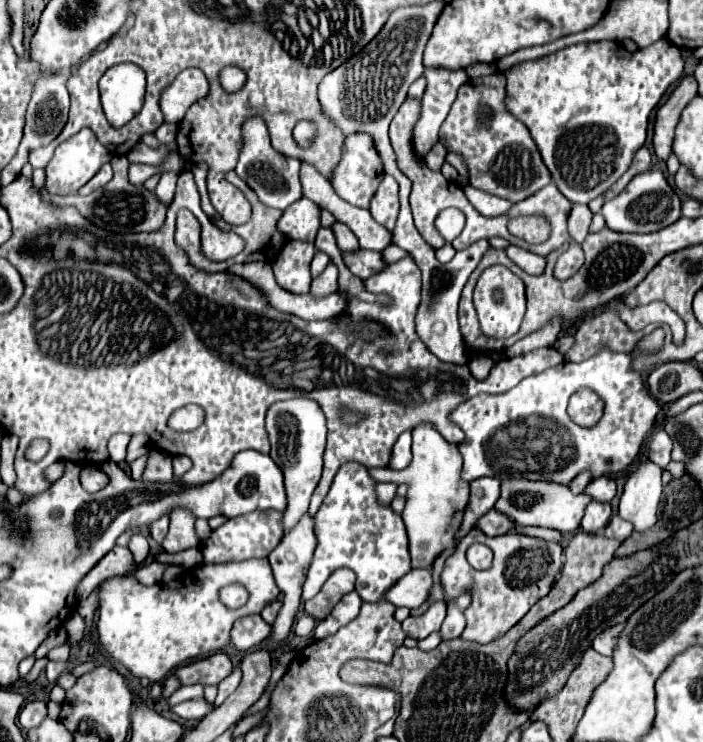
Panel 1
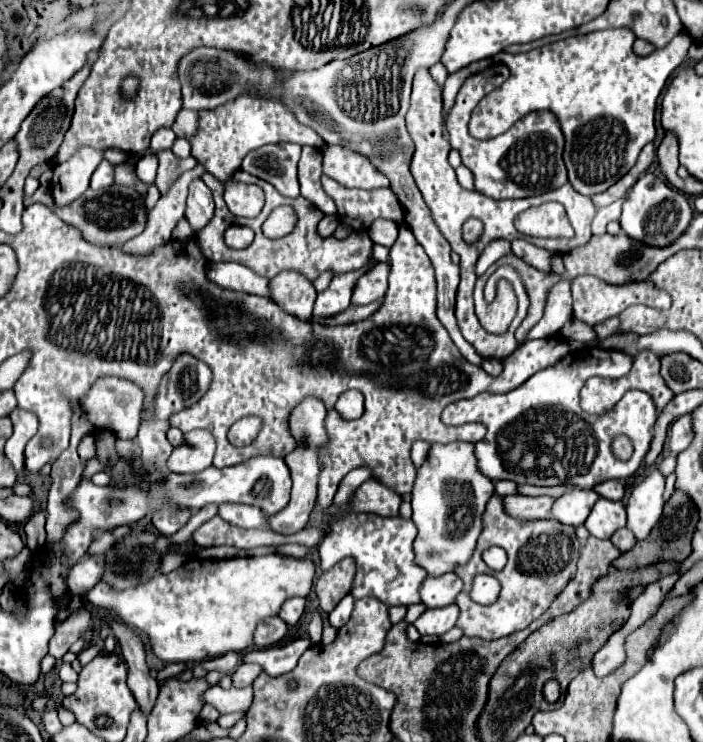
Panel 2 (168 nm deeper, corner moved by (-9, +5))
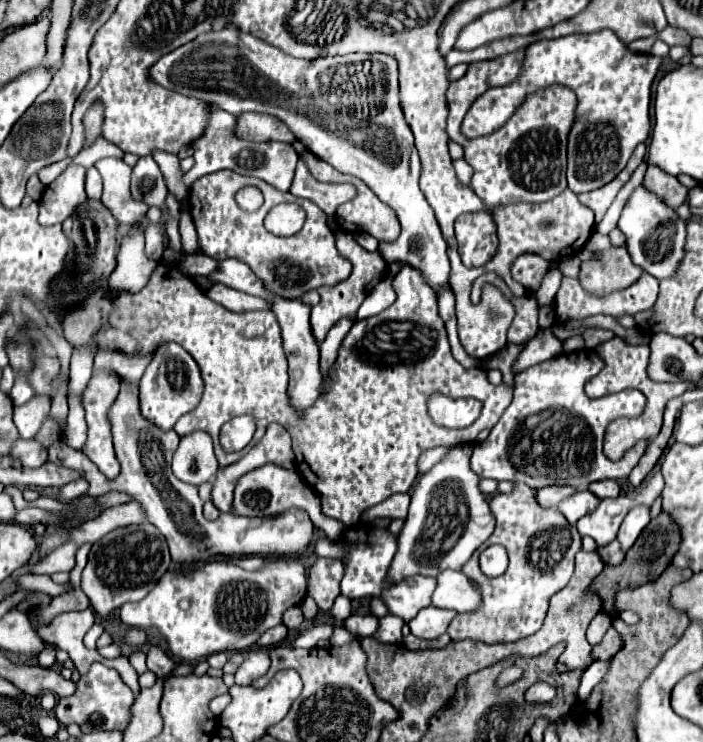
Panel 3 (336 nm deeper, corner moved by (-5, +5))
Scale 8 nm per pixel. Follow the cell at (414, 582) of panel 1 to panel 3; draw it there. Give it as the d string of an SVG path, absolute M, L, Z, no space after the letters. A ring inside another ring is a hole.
M445 571L437 577L433 605L457 613L473 613L481 607L481 591L461 571Z

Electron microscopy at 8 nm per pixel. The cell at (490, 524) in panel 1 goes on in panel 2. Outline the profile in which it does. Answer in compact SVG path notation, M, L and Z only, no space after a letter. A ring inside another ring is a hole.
M523 495L503 497L505 513L509 513L509 517L519 521L547 519L551 505L553 505L551 497L523 497Z

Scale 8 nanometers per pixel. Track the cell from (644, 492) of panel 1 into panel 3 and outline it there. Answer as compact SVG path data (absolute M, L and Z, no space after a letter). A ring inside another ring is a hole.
M635 507L627 513L627 517L623 519L621 527L619 527L619 533L617 533L617 541L621 543L621 549L629 549L635 539L639 537L639 533L645 529L645 525L651 521L649 517L649 507Z

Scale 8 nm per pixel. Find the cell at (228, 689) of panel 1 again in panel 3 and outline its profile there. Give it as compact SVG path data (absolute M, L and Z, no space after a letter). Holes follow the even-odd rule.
M255 649L245 655L243 665L235 673L237 685L251 685L255 679L265 675L269 669L269 653L267 649Z

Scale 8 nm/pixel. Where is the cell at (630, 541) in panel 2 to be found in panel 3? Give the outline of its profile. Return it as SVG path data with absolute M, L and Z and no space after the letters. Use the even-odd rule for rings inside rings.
M613 541L613 543L605 545L605 547L599 547L597 553L599 553L599 557L601 557L601 561L605 565L619 565L623 561L623 557L625 557L625 553L621 551L617 541Z

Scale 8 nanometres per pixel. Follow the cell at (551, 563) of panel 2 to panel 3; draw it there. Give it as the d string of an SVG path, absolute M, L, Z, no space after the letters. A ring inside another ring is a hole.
M515 483L511 493L497 493L489 505L497 519L497 527L461 569L473 583L481 587L483 605L479 611L457 615L451 621L447 633L453 641L473 639L493 645L517 641L539 631L551 595L561 591L569 583L573 575L573 559L581 549L579 531L569 525L569 521L565 521L565 515L557 509L541 509L541 505L537 505L535 491L527 485ZM493 543L499 543L507 549L509 569L505 571L505 575L489 579L479 569L479 553Z

